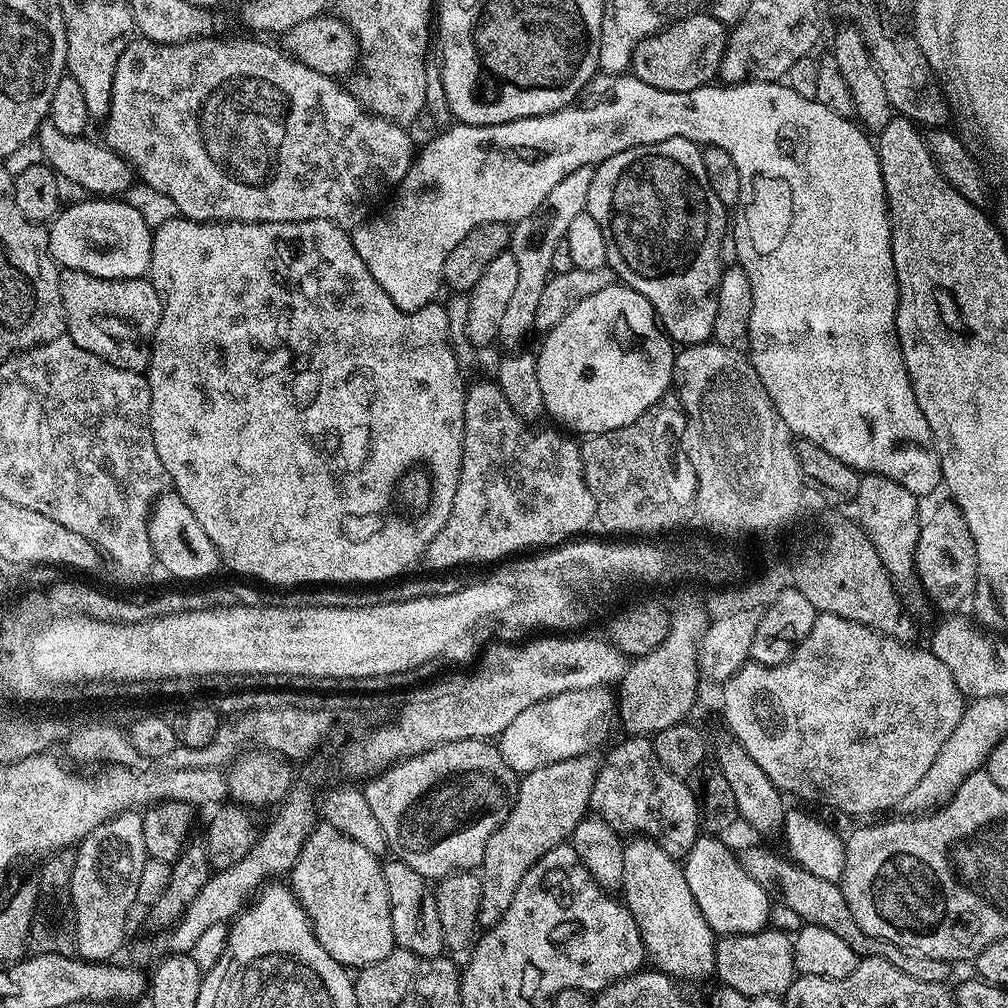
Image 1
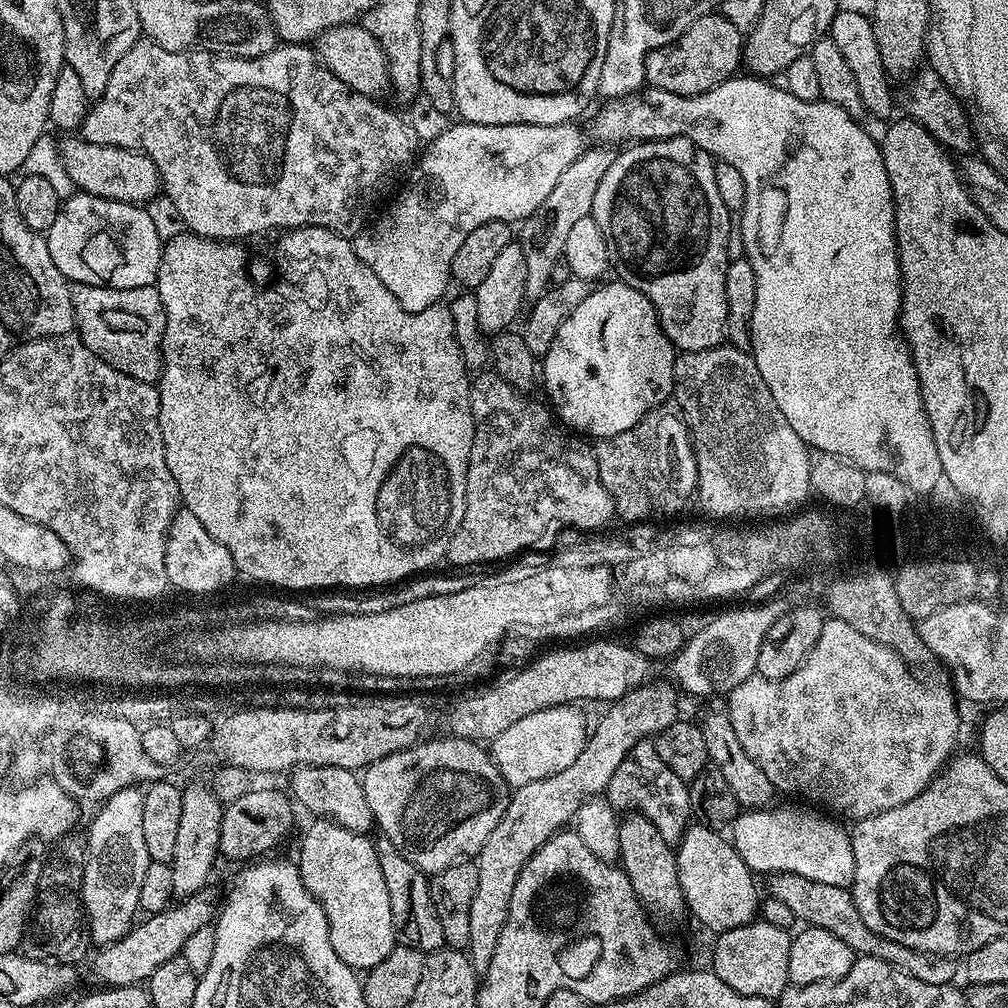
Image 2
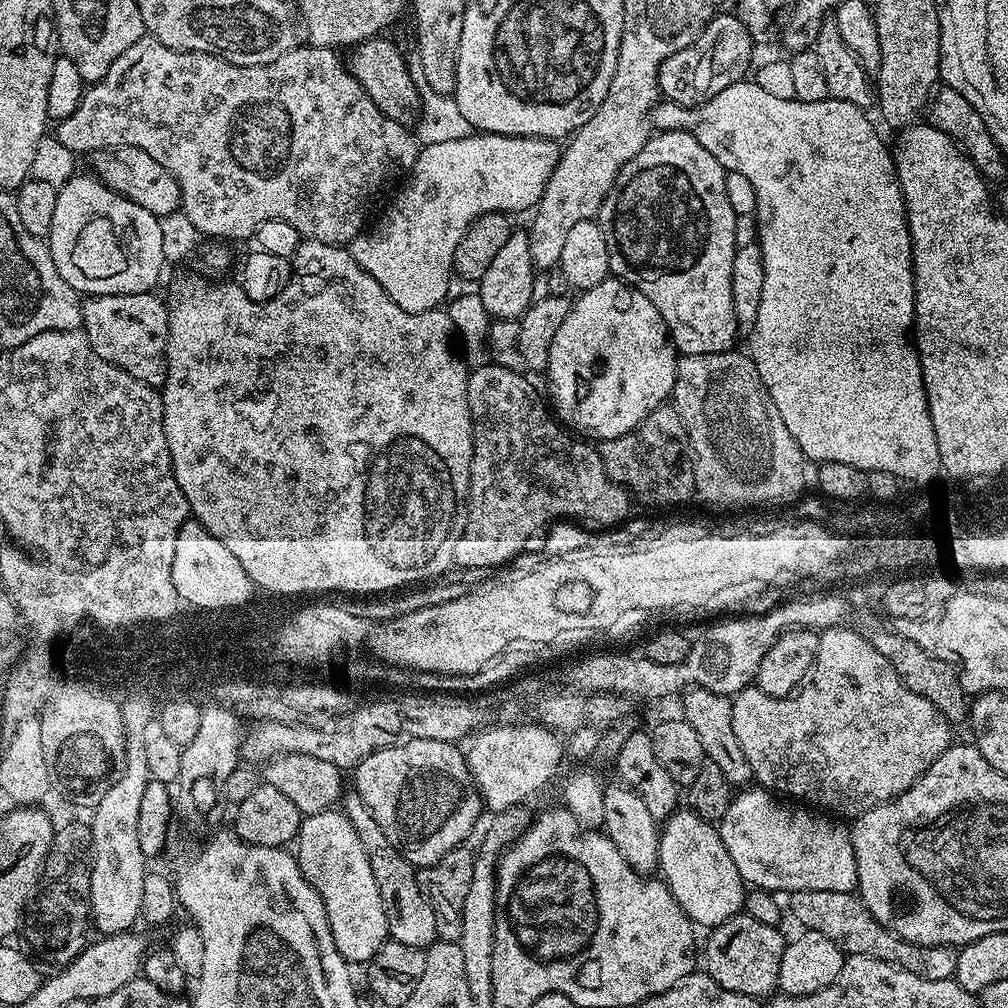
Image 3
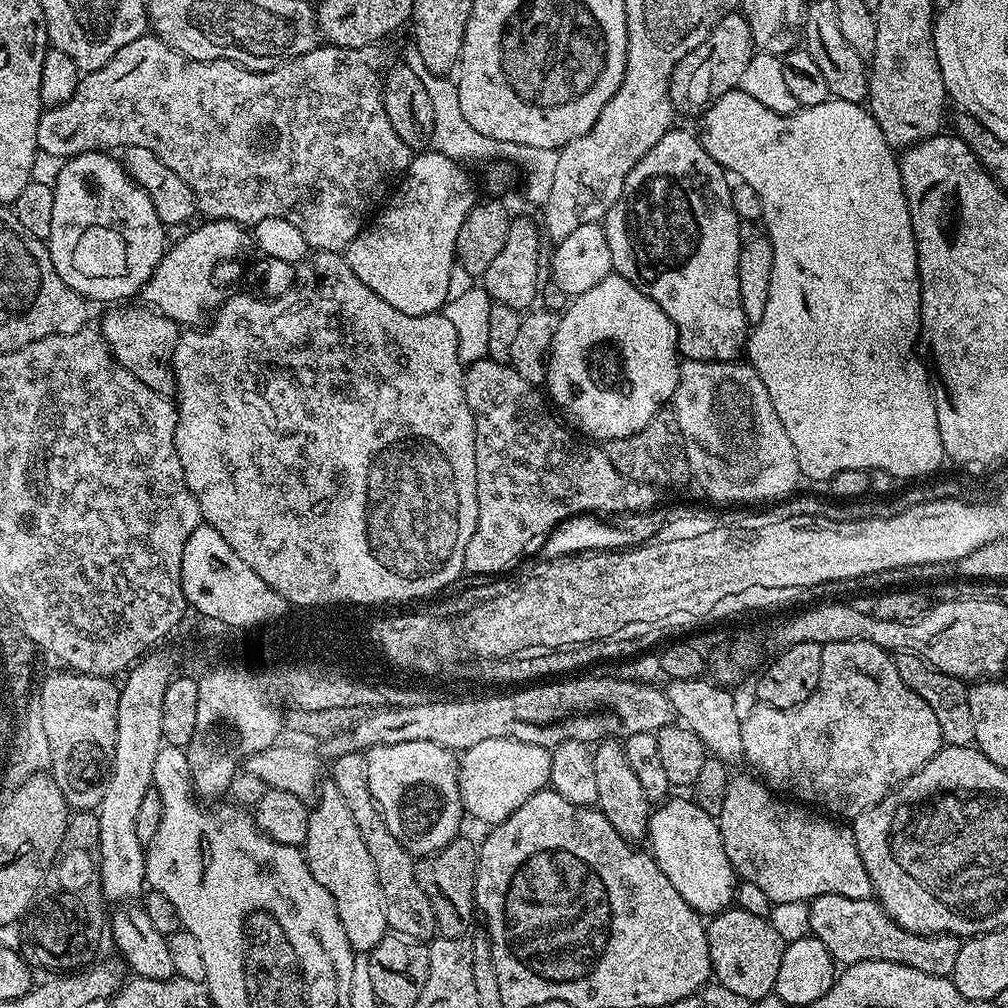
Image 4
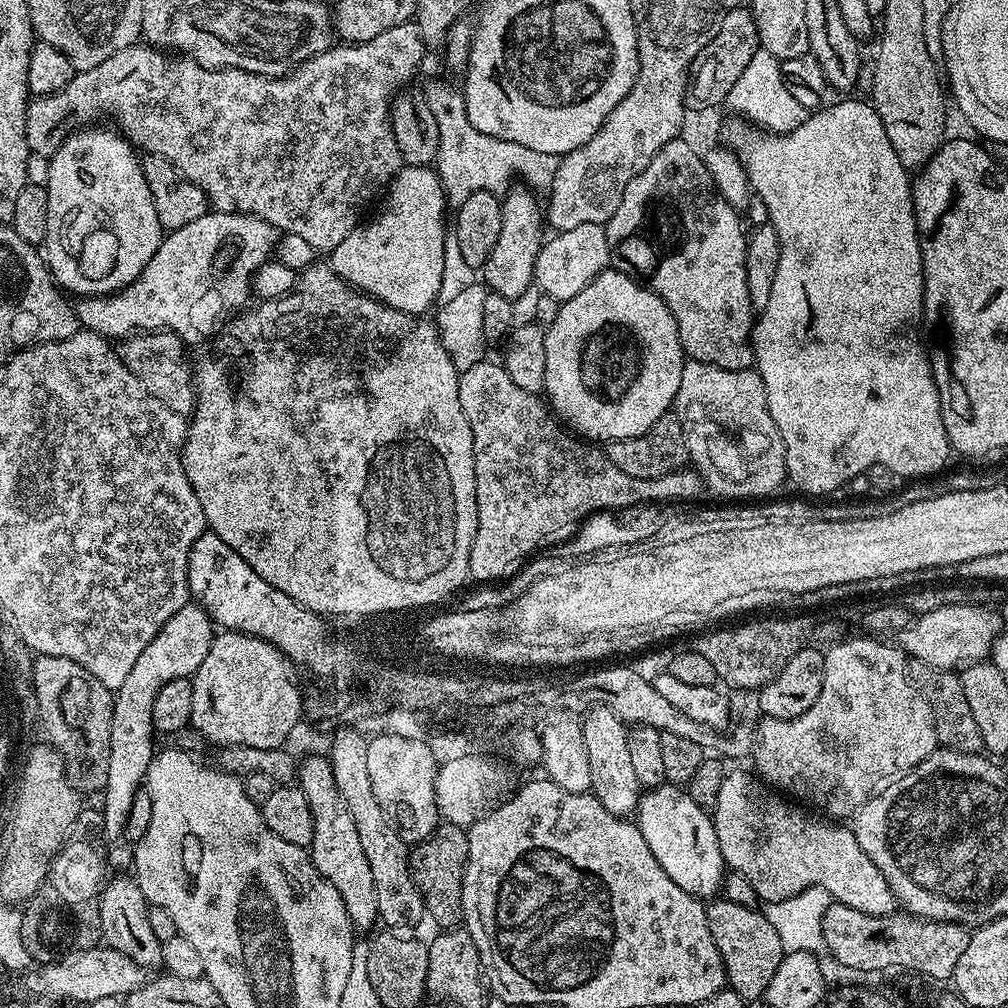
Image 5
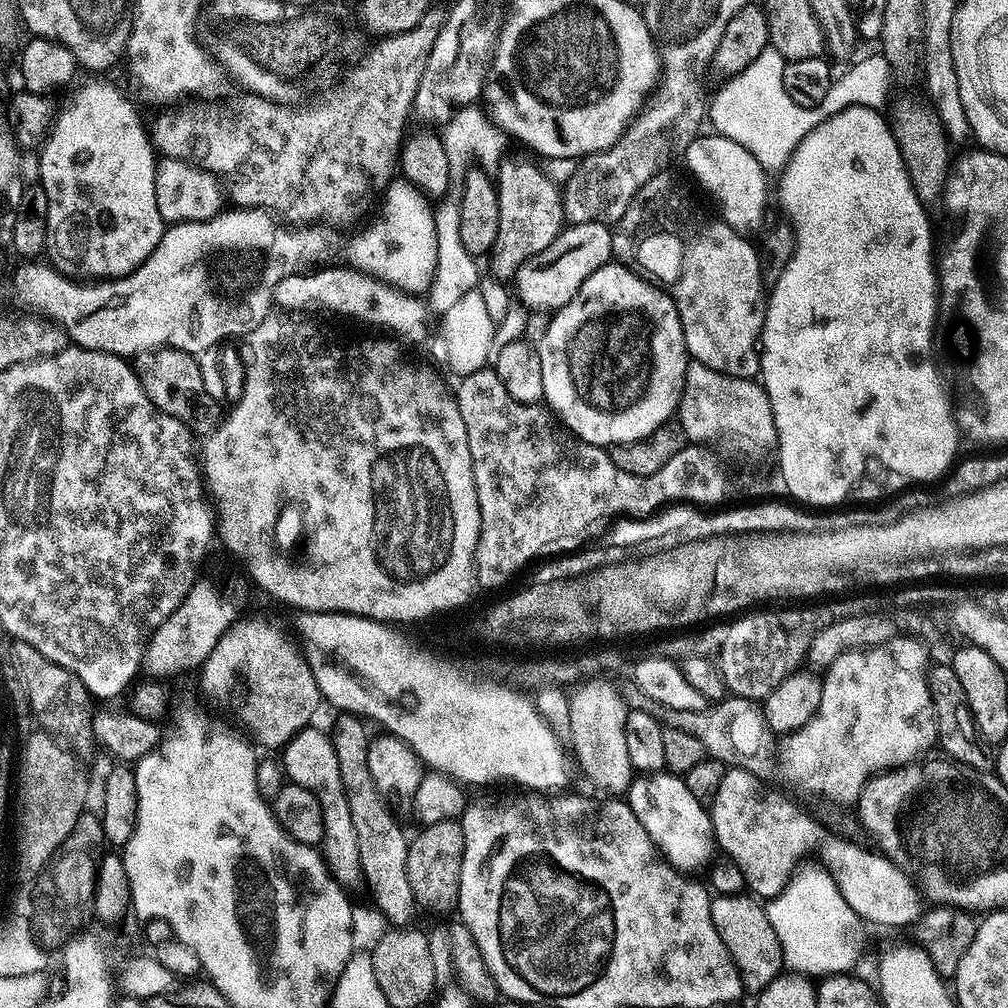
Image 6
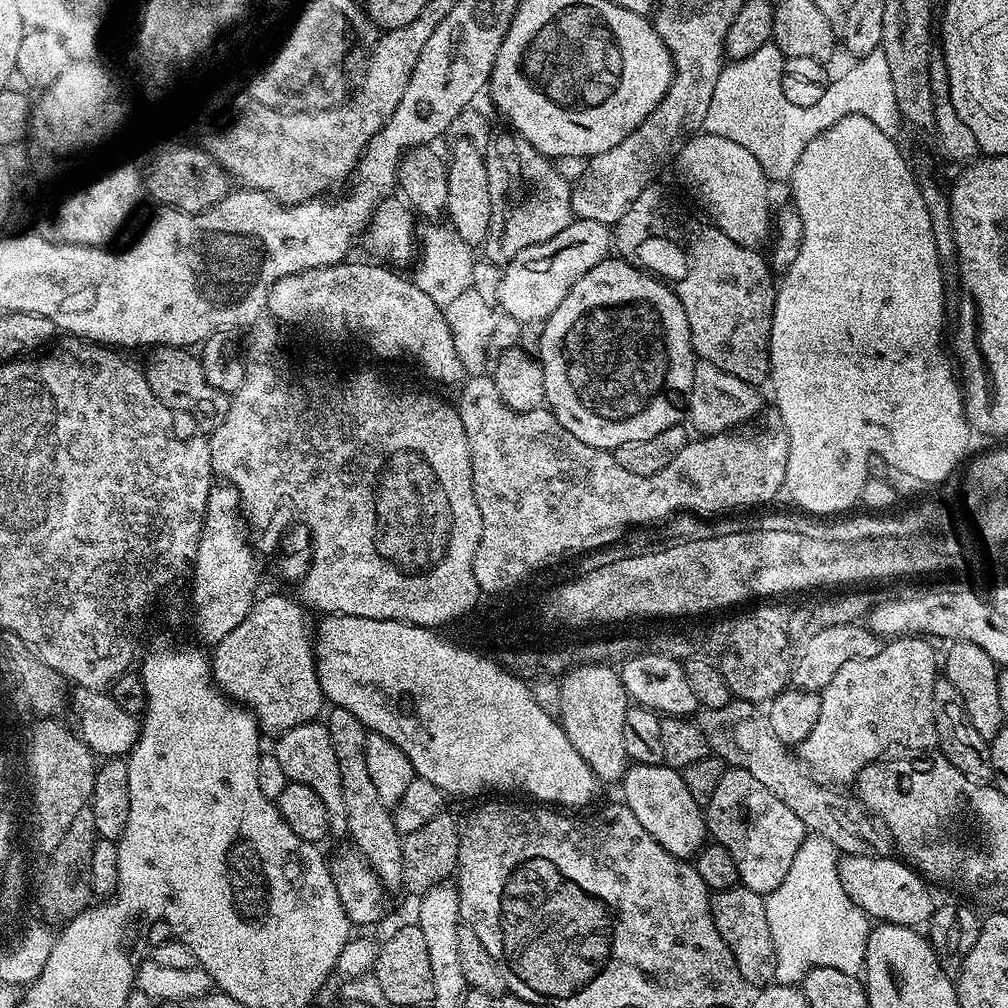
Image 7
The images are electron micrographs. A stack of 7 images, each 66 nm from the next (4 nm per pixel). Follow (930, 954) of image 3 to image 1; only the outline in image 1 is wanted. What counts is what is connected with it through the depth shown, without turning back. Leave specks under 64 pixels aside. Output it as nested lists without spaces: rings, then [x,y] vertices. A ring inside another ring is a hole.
[[[752,848],[749,852],[741,851],[739,857],[741,864],[756,877],[756,880],[768,892],[769,897],[779,897],[786,906],[791,906],[802,917],[805,924],[822,926],[822,930],[831,930],[833,934],[838,934],[838,938],[843,938],[846,946],[850,946],[850,950],[854,950],[857,957],[886,958],[886,962],[898,966],[902,974],[910,974],[910,978],[918,978],[918,982],[944,984],[947,981],[946,978],[953,968],[949,961],[905,952],[903,948],[894,946],[882,938],[874,938],[862,931],[858,922],[854,922],[854,914],[850,914],[850,906],[846,906],[846,898],[837,881],[818,878],[818,874],[810,874],[810,870],[806,870],[787,855],[774,856],[762,848]]]

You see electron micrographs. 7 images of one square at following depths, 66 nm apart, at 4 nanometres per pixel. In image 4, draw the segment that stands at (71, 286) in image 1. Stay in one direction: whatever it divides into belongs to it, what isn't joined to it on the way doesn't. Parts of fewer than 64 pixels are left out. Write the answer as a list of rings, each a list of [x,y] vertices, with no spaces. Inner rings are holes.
[[[112,306],[98,323],[98,331],[108,345],[112,357],[142,386],[150,386],[158,395],[168,398],[175,393],[176,375],[172,369],[174,346],[178,342],[181,329],[170,318],[166,318],[159,310],[147,306],[140,308],[124,308],[128,306]]]

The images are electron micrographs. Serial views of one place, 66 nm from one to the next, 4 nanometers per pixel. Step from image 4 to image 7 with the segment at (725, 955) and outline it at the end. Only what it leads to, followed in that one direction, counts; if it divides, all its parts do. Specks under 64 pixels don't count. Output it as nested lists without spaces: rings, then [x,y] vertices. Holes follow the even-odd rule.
[[[737,886],[712,892],[710,899],[714,926],[718,926],[722,942],[730,946],[730,954],[734,954],[734,962],[738,962],[738,970],[744,981],[750,986],[767,986],[773,983],[777,979],[778,945],[770,934],[770,922],[766,922],[765,897],[749,888]]]

